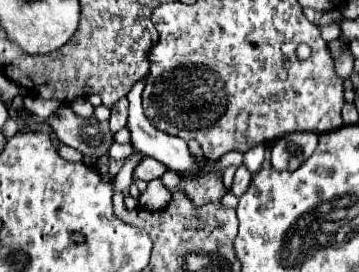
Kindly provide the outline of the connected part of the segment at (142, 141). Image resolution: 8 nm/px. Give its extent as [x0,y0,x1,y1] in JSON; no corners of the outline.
[128,81,210,175]

